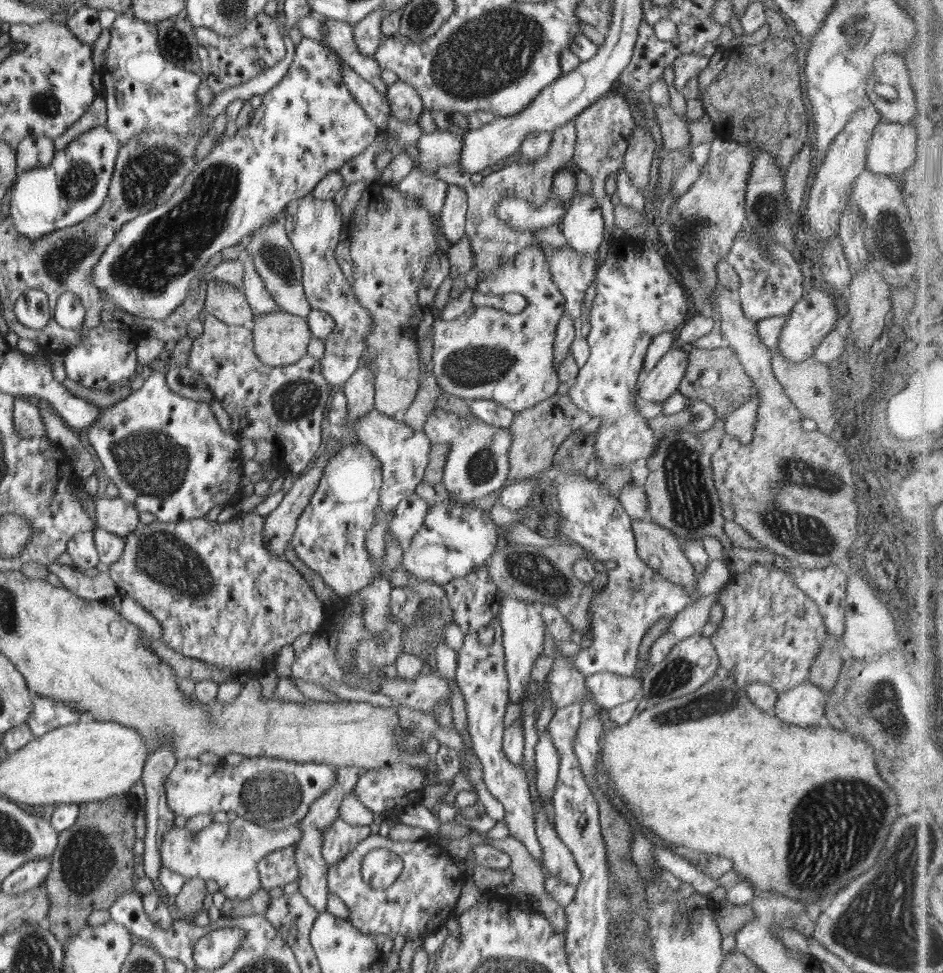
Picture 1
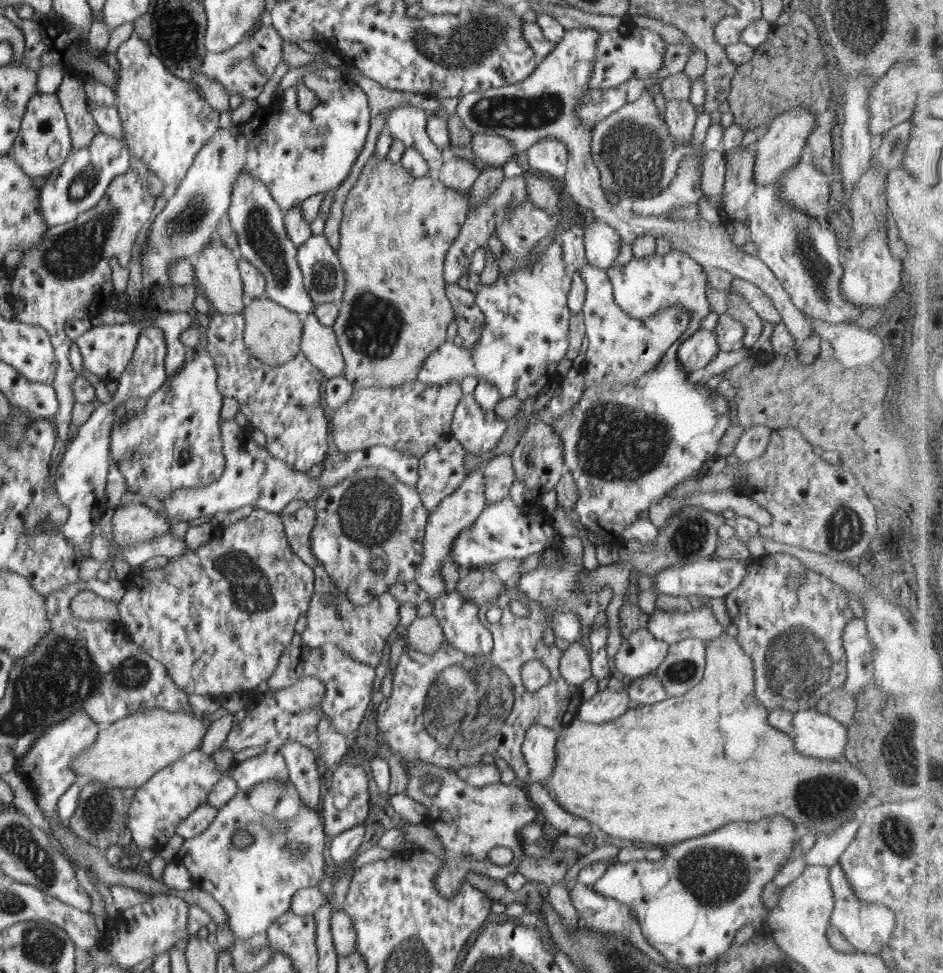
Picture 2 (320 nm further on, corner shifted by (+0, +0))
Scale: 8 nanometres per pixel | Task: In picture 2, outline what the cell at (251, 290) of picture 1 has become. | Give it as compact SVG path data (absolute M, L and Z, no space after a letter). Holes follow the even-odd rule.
M248 172L240 174L232 189L228 214L232 229L238 238L237 255L244 257L264 275L266 281L264 298L285 306L295 312L301 320L312 315L316 305L305 289L297 259L297 248L288 238L284 226L285 212L272 198L268 188L252 174Z

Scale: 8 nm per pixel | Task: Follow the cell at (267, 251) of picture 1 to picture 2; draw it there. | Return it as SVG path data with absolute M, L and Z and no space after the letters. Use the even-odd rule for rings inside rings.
M316 314L302 320L301 351L325 378L344 376L345 362L332 327L321 324Z

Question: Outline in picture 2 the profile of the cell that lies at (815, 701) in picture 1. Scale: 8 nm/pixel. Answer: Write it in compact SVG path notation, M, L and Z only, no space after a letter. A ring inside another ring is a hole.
M810 707L793 715L792 737L804 756L818 760L838 760L846 753L847 728L832 713L820 713Z

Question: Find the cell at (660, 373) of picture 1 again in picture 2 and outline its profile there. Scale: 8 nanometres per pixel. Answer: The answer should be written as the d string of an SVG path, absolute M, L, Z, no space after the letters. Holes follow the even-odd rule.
M701 328L680 342L677 359L688 372L696 372L716 358L719 352L717 334L714 330Z

